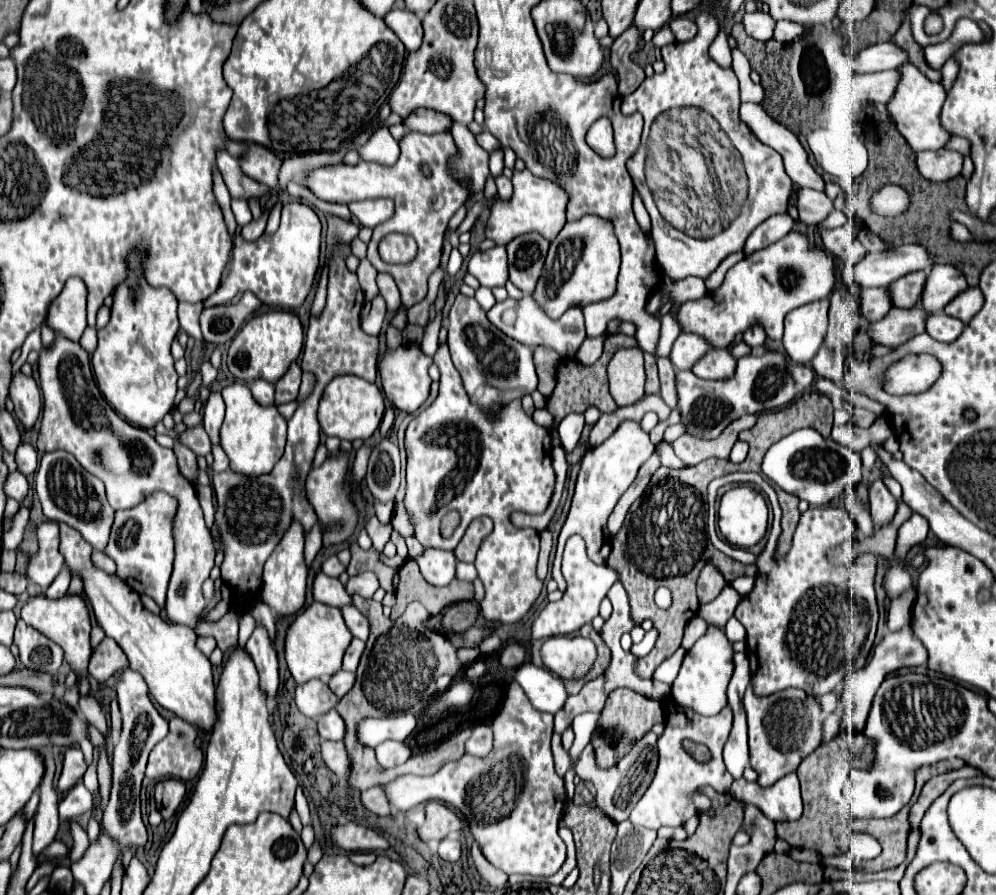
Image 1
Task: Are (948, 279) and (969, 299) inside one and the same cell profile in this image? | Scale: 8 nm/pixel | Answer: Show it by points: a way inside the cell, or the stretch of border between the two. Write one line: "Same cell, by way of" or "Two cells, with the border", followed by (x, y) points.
Two cells, with the border (943, 310), (944, 306), (946, 306), (948, 302), (954, 300), (954, 298), (960, 292), (967, 290), (969, 287)

